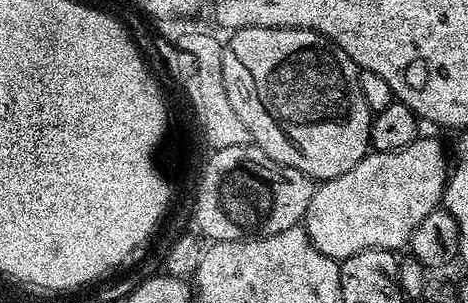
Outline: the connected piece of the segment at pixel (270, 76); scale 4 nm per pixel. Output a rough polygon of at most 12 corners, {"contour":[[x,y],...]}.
{"contour":[[237,28],[225,94],[273,162],[322,182],[371,148],[349,54]]}

